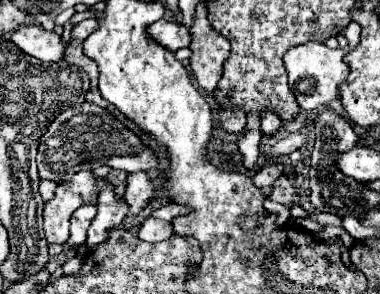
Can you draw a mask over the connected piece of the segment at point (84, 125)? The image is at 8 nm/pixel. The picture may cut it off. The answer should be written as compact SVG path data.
M91 102L77 104L67 112L59 114L39 140L37 166L41 180L53 180L61 184L81 170L95 170L99 166L111 166L125 172L155 168L153 152L141 144L141 140L127 130L119 120L115 120L105 108Z

